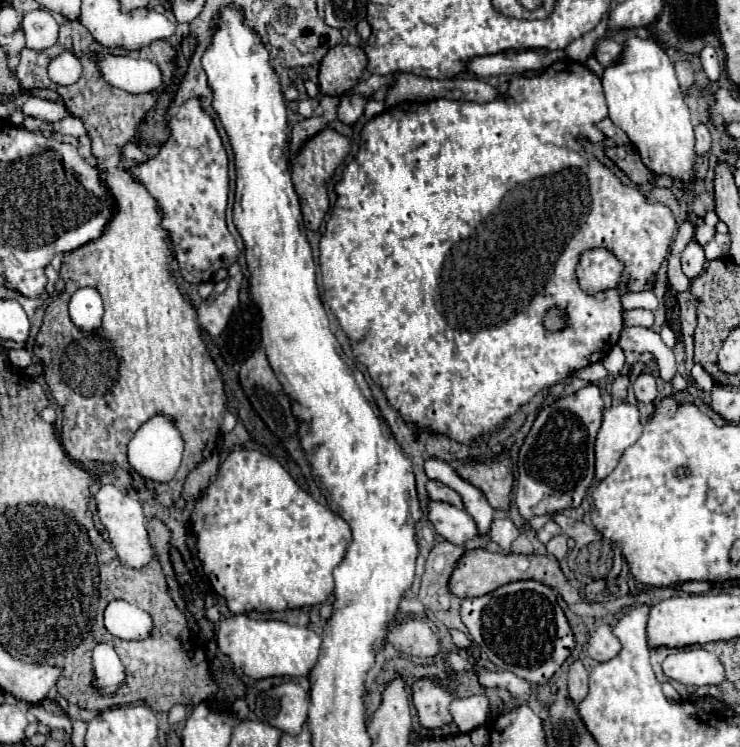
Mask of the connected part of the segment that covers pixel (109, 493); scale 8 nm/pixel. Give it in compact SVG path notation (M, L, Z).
M102 485L100 491L96 493L96 507L98 507L100 521L104 523L108 537L112 541L112 547L122 565L126 565L130 569L142 569L150 561L156 559L156 553L152 549L152 543L150 543L150 537L146 531L146 517L144 517L140 501L136 501L128 495L122 495L122 491L116 489L114 485Z

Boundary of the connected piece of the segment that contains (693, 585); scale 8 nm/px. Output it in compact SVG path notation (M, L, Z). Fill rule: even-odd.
M688 581L682 585L684 593L708 593L710 591L710 583L702 583L702 581Z

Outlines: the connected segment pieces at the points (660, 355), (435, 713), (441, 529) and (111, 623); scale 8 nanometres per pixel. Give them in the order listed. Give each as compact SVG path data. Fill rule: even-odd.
M624 327L618 345L626 351L650 351L656 359L658 359L658 367L662 371L662 381L664 383L672 383L672 379L676 377L676 365L674 365L674 353L672 349L668 349L660 335L654 333L652 329L644 329L644 327Z
M422 679L422 681L414 683L412 699L414 699L416 711L418 711L418 719L424 727L436 729L436 727L444 727L452 721L452 717L448 713L448 705L454 697L444 687L438 687L438 683L432 683L430 679Z
M432 501L428 517L434 523L436 531L452 545L464 545L478 535L478 527L474 519L468 517L462 509L456 509L448 503ZM464 531L466 531L466 539L464 539Z
M114 599L104 611L104 625L114 637L134 641L148 637L152 629L152 619L140 607L124 599Z

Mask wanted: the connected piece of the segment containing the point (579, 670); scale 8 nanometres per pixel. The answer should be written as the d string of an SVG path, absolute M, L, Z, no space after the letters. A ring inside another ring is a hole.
M580 659L572 661L568 667L568 691L574 703L580 703L580 699L584 699L584 695L588 693L588 671L582 665Z

